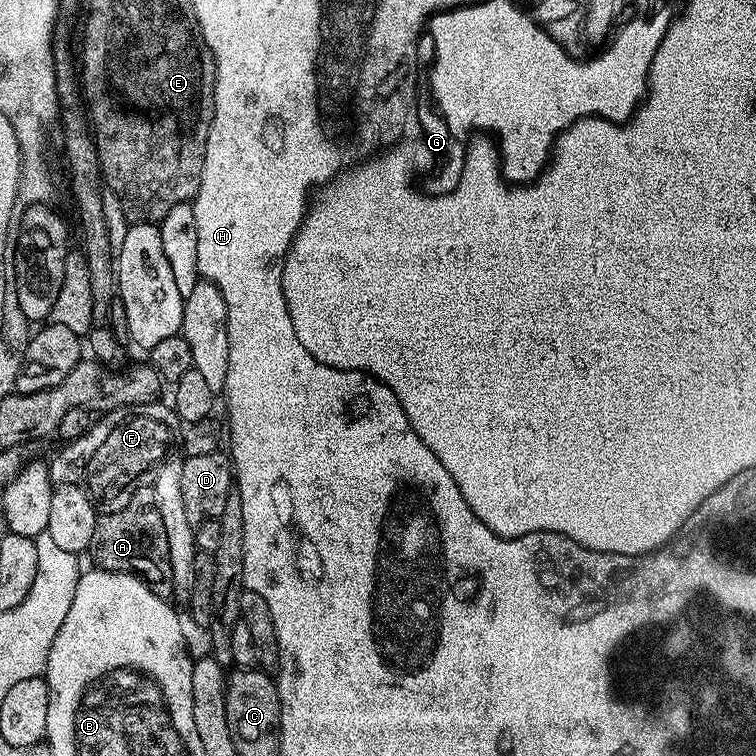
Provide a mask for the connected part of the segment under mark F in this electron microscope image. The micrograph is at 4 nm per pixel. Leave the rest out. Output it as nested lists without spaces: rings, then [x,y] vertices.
[[[160,403],[126,404],[105,411],[101,415],[104,417],[97,419],[81,440],[65,443],[64,449],[47,461],[48,477],[53,485],[85,484],[101,513],[122,510],[137,487],[136,475],[159,465],[169,455],[172,423],[177,423],[178,417],[167,403]]]

